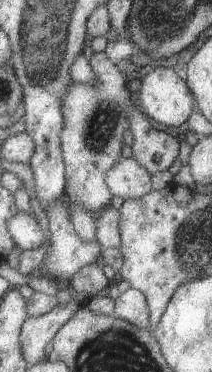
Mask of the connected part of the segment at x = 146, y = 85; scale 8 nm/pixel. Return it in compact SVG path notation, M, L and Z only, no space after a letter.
M155 68L141 80L139 102L145 117L163 124L163 126L181 126L195 109L194 98L185 79L180 78L171 68Z

